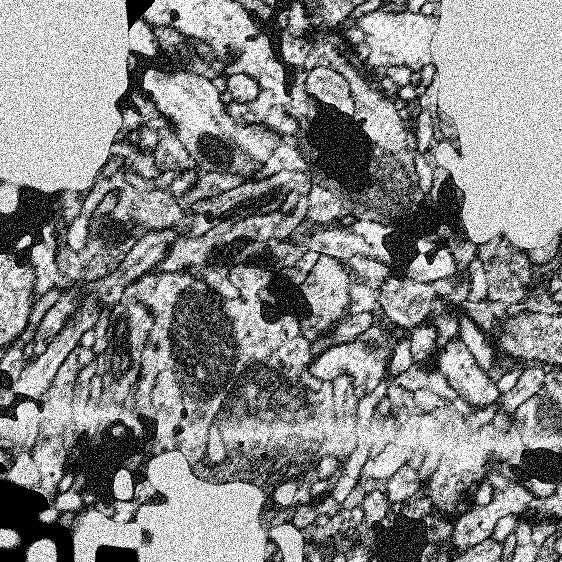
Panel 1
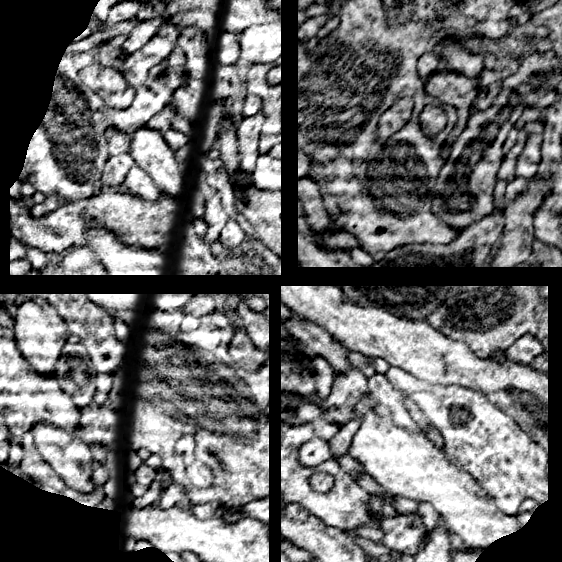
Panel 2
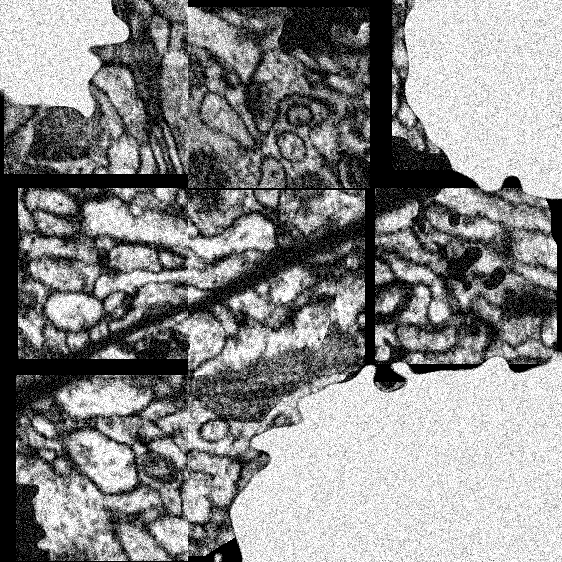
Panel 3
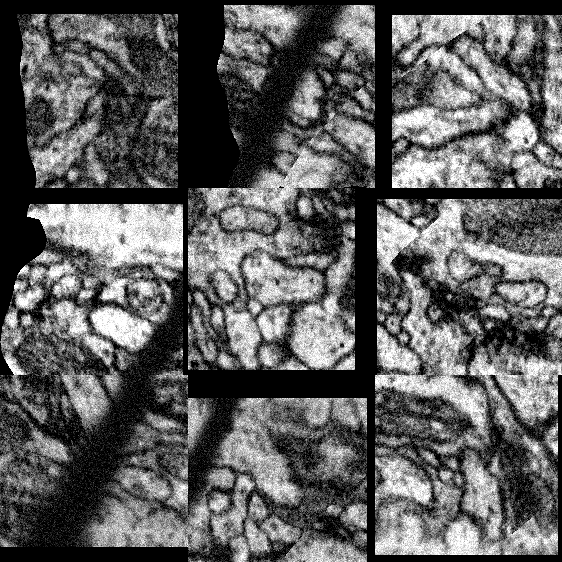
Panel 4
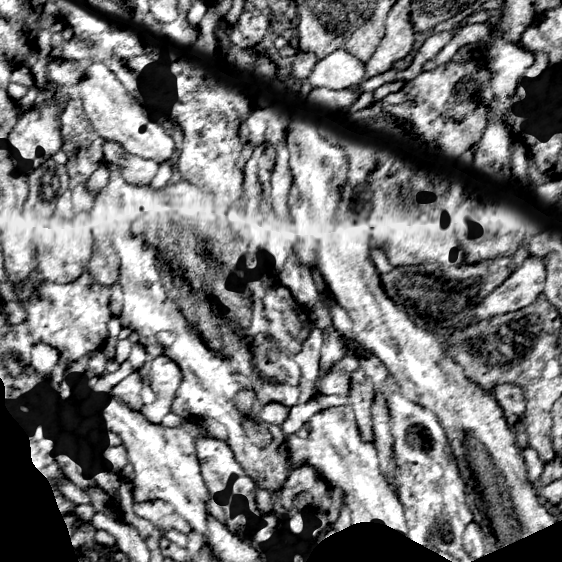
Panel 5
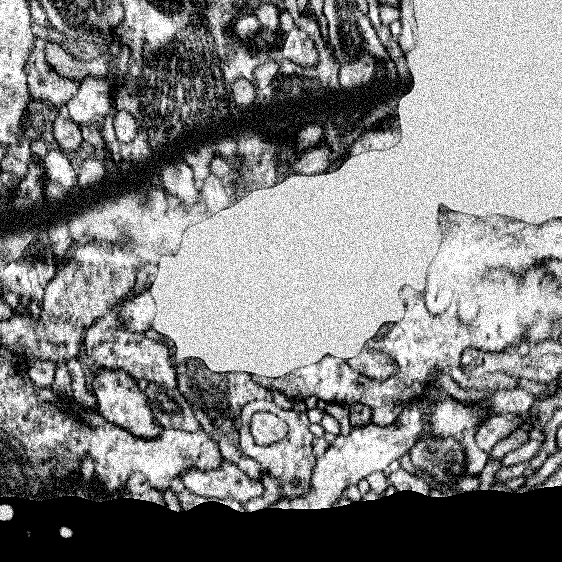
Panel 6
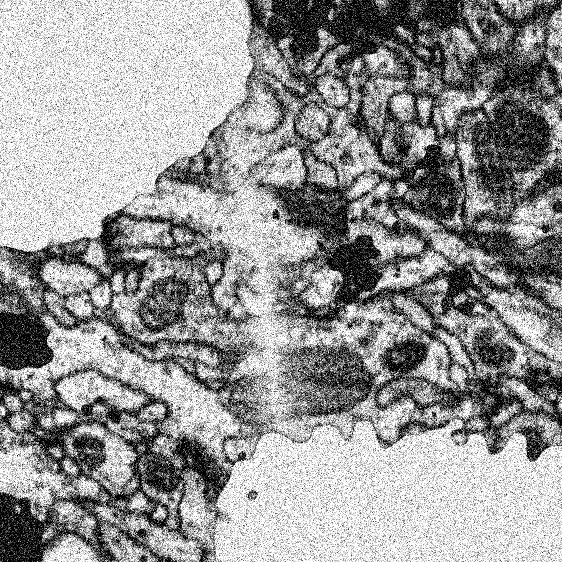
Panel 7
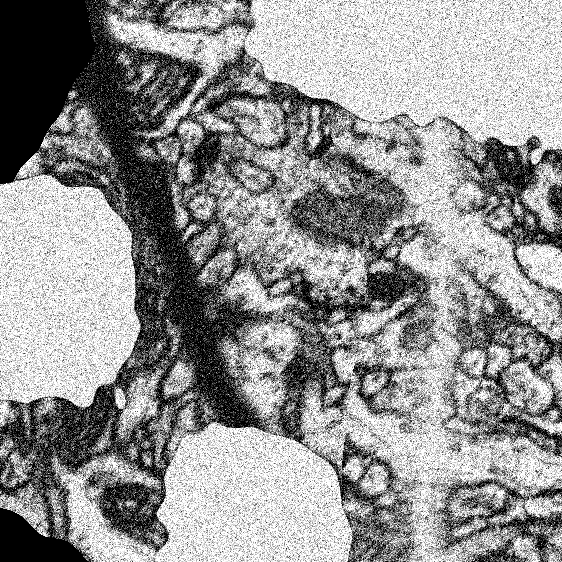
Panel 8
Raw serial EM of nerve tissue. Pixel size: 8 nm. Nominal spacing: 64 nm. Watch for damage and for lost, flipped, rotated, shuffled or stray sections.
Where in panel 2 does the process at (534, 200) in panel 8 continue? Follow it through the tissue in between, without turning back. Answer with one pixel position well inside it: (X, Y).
(39, 336)

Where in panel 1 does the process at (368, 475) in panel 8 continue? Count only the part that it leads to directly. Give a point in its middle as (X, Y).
(375, 504)

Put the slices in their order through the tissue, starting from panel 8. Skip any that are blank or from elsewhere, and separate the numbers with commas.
8, 4, 7, 3, 5, 2, 6, 1

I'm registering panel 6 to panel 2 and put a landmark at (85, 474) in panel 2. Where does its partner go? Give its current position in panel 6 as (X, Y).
(239, 479)

